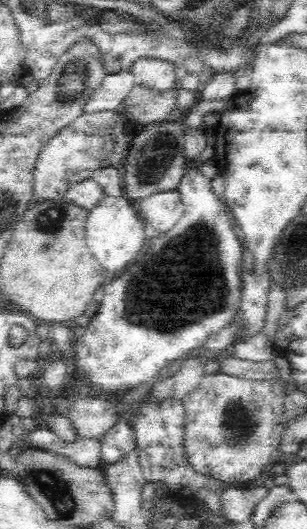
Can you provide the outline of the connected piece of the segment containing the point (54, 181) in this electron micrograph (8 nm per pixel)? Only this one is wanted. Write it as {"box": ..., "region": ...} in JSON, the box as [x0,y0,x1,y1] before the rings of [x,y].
{"box":[35,111,129,202],"region":[[[115,111],[84,113],[74,124],[52,141],[36,161],[35,194],[39,202],[62,200],[64,193],[73,184],[91,178],[92,173],[104,167],[115,167],[122,171],[127,157],[124,125],[129,121],[122,119]]]}

